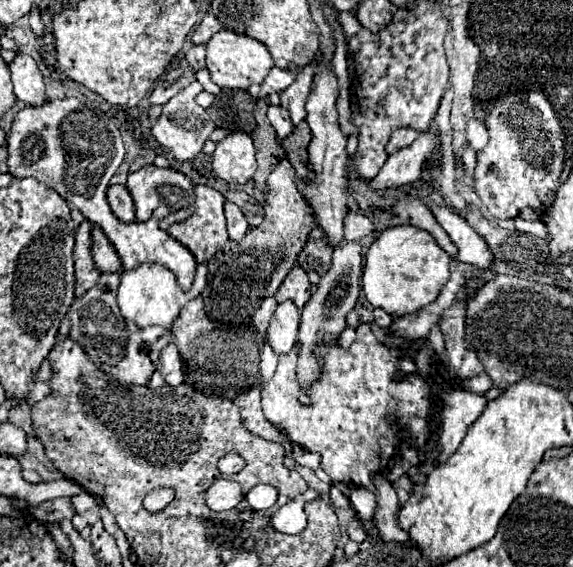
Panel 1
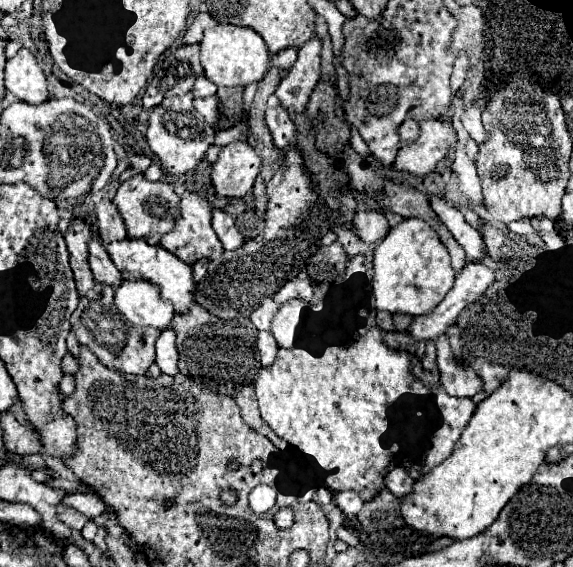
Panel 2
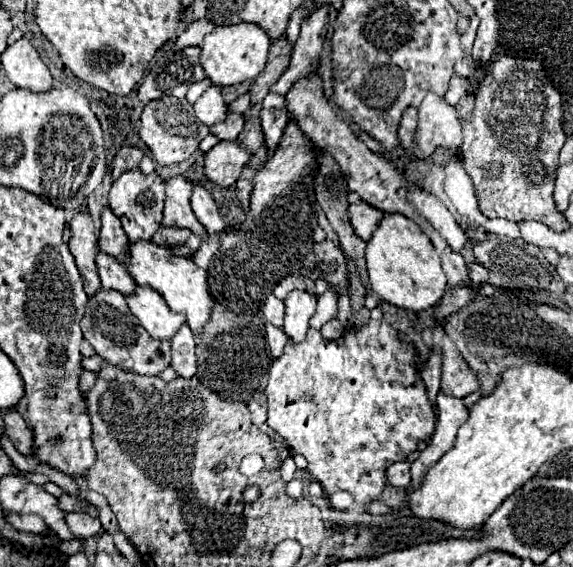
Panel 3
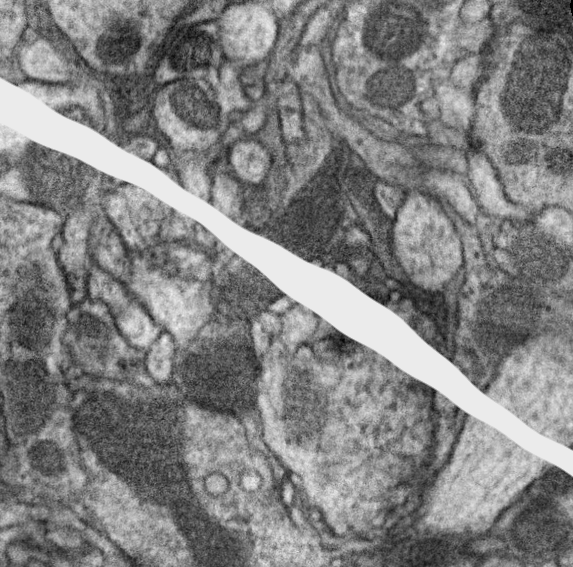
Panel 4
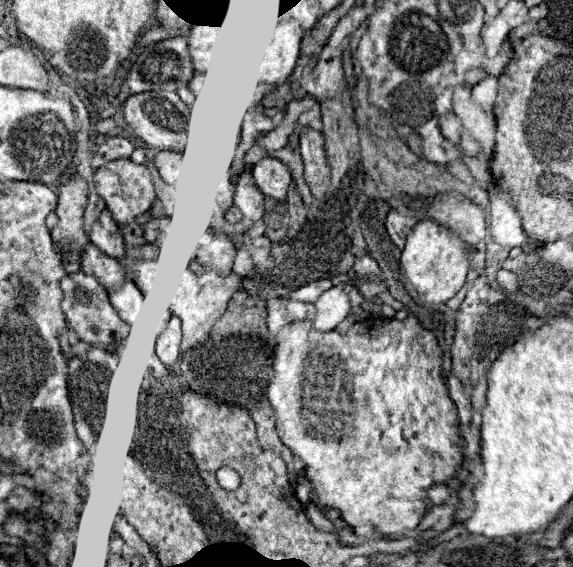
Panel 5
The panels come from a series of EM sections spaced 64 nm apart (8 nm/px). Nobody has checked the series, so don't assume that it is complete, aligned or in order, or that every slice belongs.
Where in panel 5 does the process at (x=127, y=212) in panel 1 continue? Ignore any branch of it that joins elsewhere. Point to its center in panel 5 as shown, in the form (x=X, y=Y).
(x=107, y=235)

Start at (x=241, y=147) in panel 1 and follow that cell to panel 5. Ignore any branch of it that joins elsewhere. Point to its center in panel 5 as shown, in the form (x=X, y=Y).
(x=273, y=178)

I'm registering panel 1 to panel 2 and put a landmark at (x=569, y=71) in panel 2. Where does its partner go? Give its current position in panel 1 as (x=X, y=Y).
(x=564, y=54)

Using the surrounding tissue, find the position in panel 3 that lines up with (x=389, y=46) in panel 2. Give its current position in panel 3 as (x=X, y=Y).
(x=391, y=31)

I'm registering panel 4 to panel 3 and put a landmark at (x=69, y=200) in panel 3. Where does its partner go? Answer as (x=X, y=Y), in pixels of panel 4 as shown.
(x=61, y=206)

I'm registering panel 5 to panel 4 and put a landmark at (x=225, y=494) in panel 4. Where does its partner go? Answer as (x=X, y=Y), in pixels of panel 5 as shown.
(x=238, y=489)

